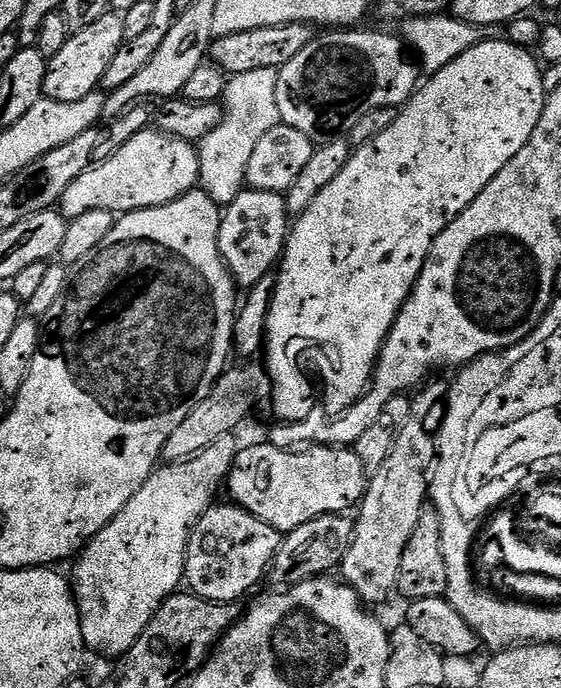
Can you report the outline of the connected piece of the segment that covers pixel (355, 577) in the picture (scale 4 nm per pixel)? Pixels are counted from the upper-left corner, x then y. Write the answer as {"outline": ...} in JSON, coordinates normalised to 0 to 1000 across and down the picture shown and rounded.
{"outline":[[[777,552],[749,577],[740,577],[734,606],[724,619],[717,619],[688,672],[661,688],[656,706],[649,711],[649,725],[638,734],[642,751],[636,749],[631,756],[627,792],[613,807],[610,833],[615,837],[611,842],[633,855],[643,874],[658,879],[677,878],[697,860],[708,859],[724,788],[731,788],[731,776],[738,776],[738,765],[745,765],[745,753],[758,743],[766,721],[763,679],[781,663],[779,647],[777,651],[770,647],[770,634],[749,605],[759,603],[783,581],[786,586],[800,568],[800,554]]]}

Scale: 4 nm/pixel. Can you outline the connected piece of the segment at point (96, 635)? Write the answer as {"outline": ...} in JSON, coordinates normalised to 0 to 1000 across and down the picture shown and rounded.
{"outline":[[[401,637],[362,651],[348,666],[280,679],[221,740],[148,792],[135,820],[132,865],[143,879],[143,908],[159,949],[223,953],[253,916],[267,910],[267,898],[287,878],[330,847],[335,781],[351,756],[378,737],[378,719],[392,703],[396,709],[424,667],[417,641]]]}

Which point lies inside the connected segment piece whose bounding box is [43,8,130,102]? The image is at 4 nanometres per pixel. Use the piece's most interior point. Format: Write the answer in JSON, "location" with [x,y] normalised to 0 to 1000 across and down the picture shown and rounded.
{"location":[139,100]}

